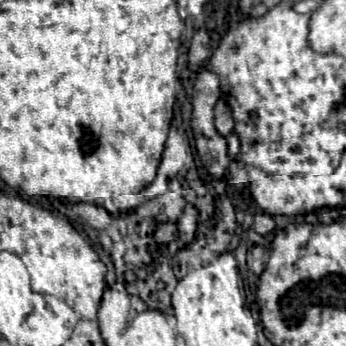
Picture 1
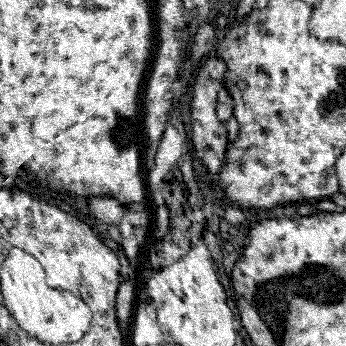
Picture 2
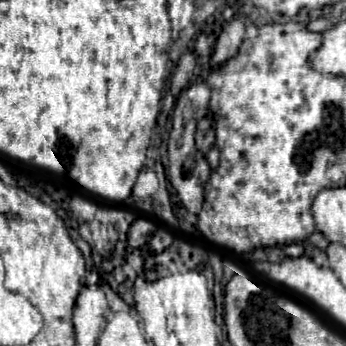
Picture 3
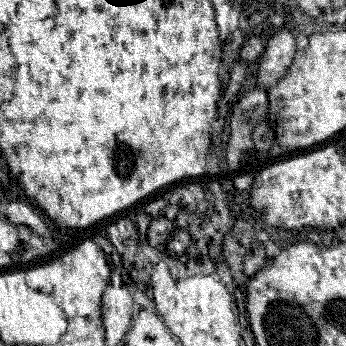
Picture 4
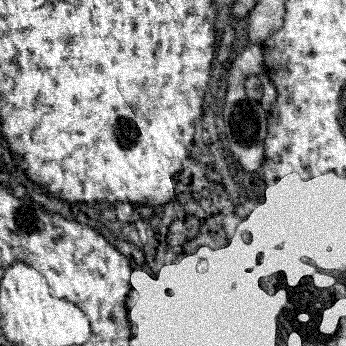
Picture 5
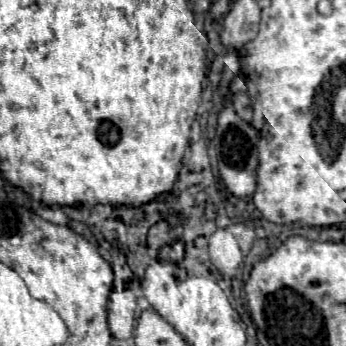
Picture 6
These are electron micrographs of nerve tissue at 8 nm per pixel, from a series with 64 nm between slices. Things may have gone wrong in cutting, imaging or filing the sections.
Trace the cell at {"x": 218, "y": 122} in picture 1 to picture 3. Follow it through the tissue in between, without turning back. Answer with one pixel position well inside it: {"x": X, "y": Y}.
{"x": 206, "y": 139}

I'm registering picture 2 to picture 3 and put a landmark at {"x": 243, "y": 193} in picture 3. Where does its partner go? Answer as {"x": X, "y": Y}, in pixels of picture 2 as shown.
{"x": 265, "y": 152}

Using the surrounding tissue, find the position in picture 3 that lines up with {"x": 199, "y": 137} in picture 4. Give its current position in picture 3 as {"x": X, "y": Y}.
{"x": 140, "y": 133}

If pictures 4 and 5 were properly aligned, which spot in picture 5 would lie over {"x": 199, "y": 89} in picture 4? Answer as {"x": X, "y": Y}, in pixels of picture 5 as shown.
{"x": 192, "y": 50}

